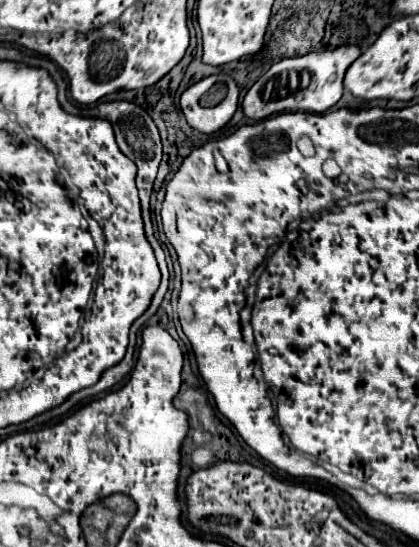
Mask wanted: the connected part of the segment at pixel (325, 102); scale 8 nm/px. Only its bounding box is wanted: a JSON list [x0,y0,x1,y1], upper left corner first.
[242,45,360,119]

